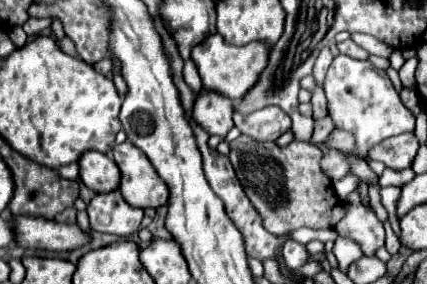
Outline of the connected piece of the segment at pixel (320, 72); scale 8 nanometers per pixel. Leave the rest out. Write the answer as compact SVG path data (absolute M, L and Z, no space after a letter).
M323 48L321 54L319 54L319 58L317 58L317 62L315 62L315 72L313 72L313 76L315 76L315 80L319 84L323 84L323 78L326 76L331 60L333 60L333 54L329 52L329 48Z

